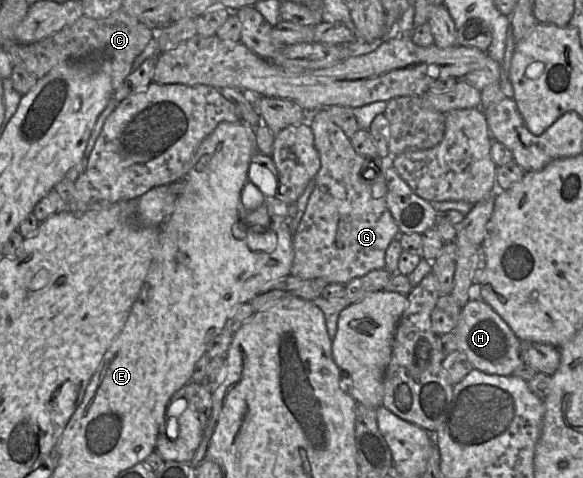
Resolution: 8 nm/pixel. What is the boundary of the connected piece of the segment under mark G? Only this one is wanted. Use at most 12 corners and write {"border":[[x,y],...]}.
{"border":[[325,108],[290,275],[346,285],[399,235],[391,161],[357,154]]}

